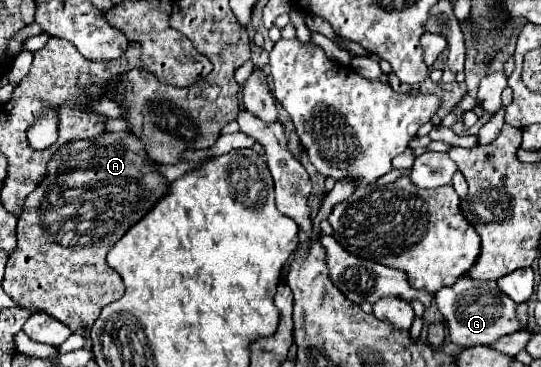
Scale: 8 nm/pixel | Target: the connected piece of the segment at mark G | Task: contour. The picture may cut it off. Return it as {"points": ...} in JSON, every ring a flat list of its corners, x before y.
{"points":[[463,275,455,285,439,289,435,303,447,321,451,343,459,347,491,345,497,339,521,329,521,323,515,315,517,305,493,281,479,281]]}

